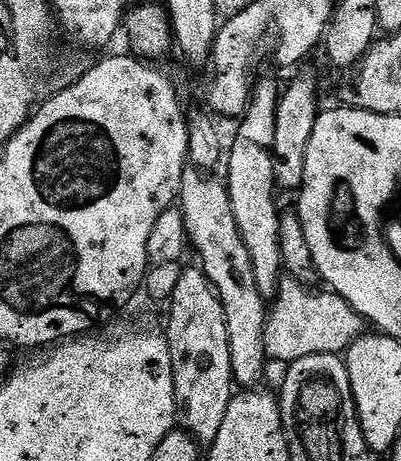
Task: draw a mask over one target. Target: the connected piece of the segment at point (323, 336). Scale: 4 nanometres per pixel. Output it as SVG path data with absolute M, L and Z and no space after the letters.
M282 277L279 289L267 310L265 320L265 357L282 364L303 360L303 356L344 355L349 345L360 338L367 323L338 294L316 294L296 278Z

